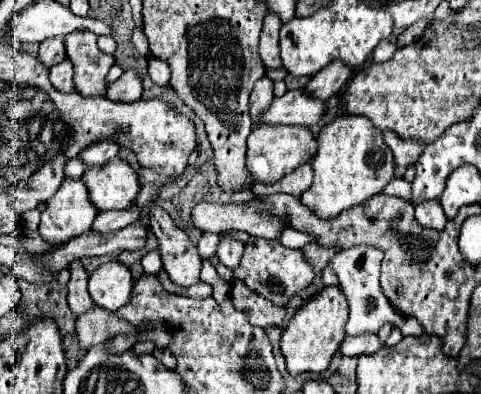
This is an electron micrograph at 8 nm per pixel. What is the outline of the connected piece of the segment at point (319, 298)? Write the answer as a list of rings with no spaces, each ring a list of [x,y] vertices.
[[[326,286],[312,294],[290,318],[282,334],[282,354],[286,358],[288,372],[292,376],[300,372],[324,372],[330,364],[330,358],[344,340],[344,324],[348,320],[348,302],[344,292],[338,286]]]

